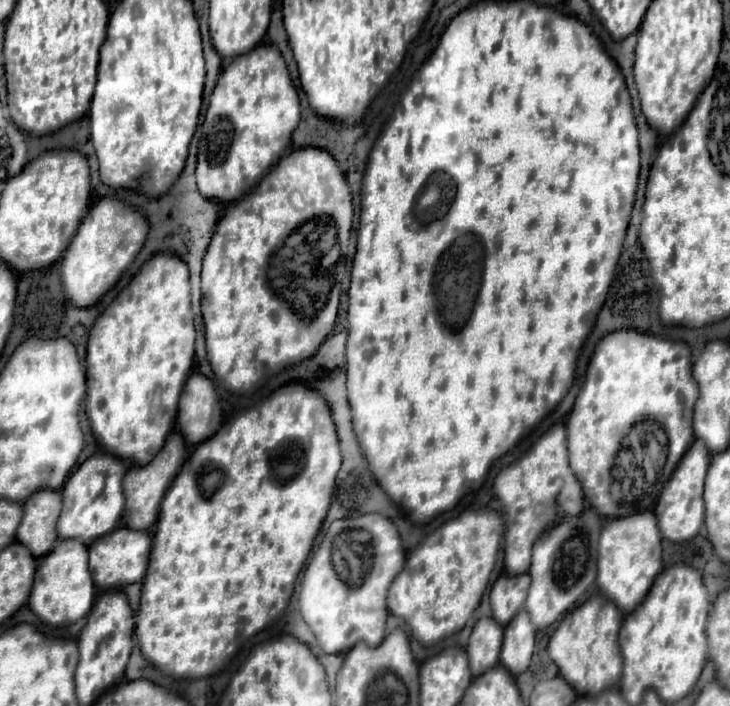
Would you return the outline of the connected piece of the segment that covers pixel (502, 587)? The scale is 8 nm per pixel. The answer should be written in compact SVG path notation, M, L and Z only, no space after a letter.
M519 574L517 578L501 576L493 584L489 596L493 620L505 628L515 618L515 614L523 610L527 590L529 590L529 574Z

